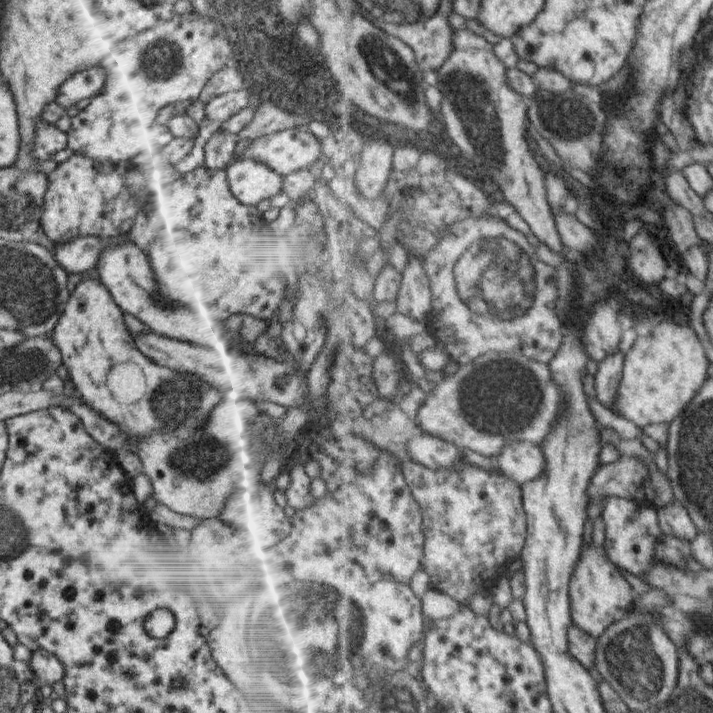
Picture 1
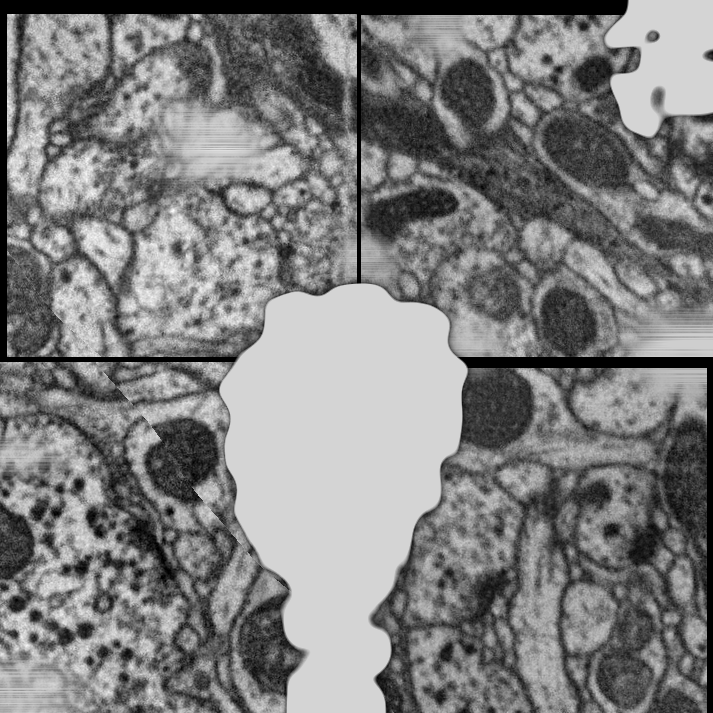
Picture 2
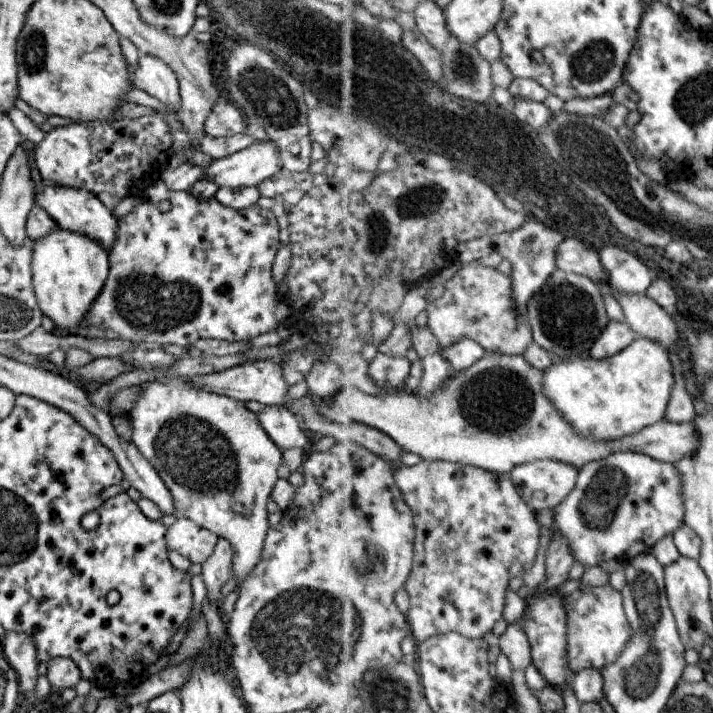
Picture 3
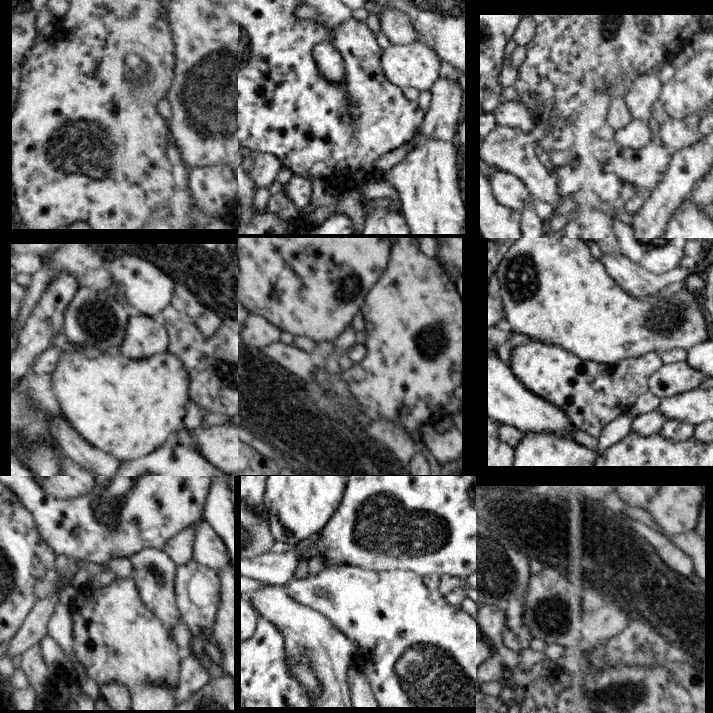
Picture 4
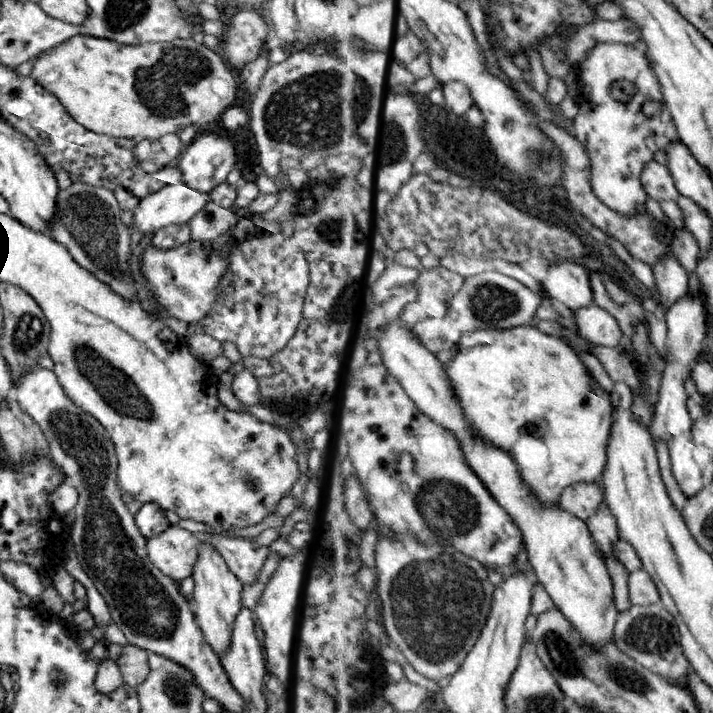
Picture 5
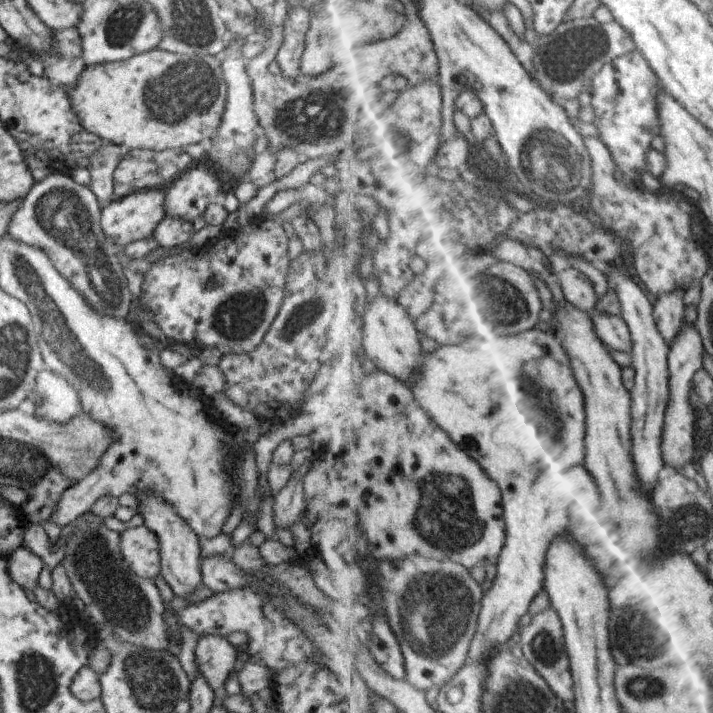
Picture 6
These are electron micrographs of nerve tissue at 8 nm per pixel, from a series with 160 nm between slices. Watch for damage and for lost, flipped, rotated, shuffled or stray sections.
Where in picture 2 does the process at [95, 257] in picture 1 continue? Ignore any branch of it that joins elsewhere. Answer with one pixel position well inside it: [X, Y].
[56, 243]

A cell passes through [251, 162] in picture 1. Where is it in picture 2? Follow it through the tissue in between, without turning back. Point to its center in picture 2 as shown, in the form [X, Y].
[245, 200]

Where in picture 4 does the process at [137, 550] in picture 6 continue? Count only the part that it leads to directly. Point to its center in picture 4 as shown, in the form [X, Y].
[414, 66]

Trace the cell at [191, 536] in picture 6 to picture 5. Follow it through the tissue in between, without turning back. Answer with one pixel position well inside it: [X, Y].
[217, 596]

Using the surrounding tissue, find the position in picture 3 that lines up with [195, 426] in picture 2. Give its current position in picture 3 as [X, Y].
[214, 428]

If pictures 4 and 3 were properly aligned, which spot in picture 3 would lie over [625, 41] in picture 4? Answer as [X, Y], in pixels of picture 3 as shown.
[384, 264]

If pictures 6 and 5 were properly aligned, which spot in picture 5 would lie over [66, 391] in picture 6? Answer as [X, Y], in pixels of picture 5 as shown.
[80, 391]

